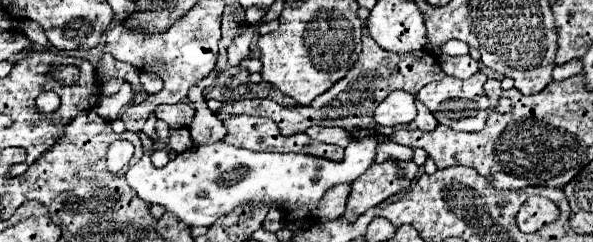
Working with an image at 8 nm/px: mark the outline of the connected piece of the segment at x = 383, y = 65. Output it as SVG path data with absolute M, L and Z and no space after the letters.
M364 28L362 32L362 42L364 48L360 52L358 62L352 66L352 70L346 74L346 78L342 78L338 84L334 84L330 90L326 90L326 94L320 94L310 106L292 106L292 108L284 108L272 100L266 98L254 98L254 100L240 100L240 102L228 102L222 104L220 110L216 112L216 116L220 120L238 116L238 114L248 114L248 116L262 116L262 118L270 118L278 124L280 132L284 136L296 134L296 132L304 132L306 128L318 124L318 126L338 126L346 132L352 134L352 138L362 138L362 136L372 136L372 134L386 134L390 136L394 130L404 128L404 130L424 130L430 132L438 126L438 120L428 112L428 108L416 100L418 106L418 116L412 124L404 124L404 126L392 126L392 128L384 128L380 124L374 122L374 110L376 106L394 90L406 90L410 94L418 94L418 90L434 80L442 80L446 74L440 70L440 62L436 60L436 56L432 56L428 50L422 52L408 52L408 54L394 54L394 52L386 52L380 46L376 46L376 42L370 38L368 30Z

